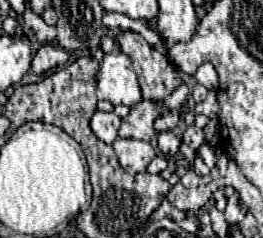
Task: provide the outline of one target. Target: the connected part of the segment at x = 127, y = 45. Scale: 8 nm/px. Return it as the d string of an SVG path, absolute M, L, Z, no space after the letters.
M122 31L116 35L116 43L134 65L144 99L160 103L182 83L178 67L166 55L148 45L140 33Z

